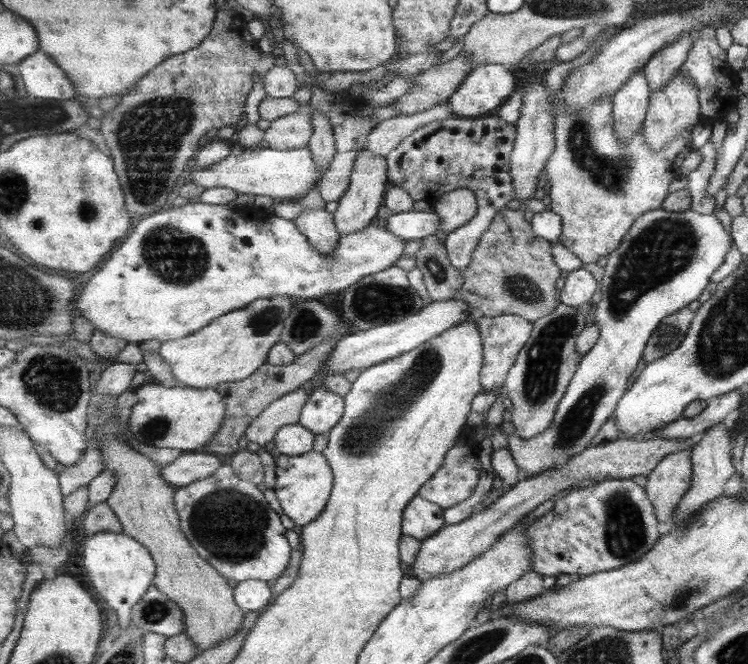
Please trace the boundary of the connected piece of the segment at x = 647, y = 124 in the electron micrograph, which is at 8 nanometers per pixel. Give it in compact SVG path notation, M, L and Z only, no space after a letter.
M680 71L672 75L670 82L650 93L648 108L646 109L646 118L644 119L644 139L650 149L660 151L666 147L674 137L682 135L682 131L694 128L702 121L700 114L700 105L698 98L698 87L688 75L682 75Z

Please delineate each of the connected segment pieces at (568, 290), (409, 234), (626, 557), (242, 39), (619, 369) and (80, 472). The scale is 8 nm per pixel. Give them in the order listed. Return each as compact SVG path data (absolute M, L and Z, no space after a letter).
M582 267L569 272L562 287L562 302L569 307L586 311L590 298L598 289L597 284L594 276Z
M402 212L388 217L386 226L400 238L422 240L430 235L440 234L440 214L434 212Z
M632 479L578 485L556 500L550 514L529 525L534 572L550 581L557 574L589 575L636 562L658 541L658 520L646 490Z
M225 1L218 11L214 32L202 41L201 46L186 54L176 54L170 58L170 62L158 66L152 74L142 78L133 90L123 95L122 102L102 118L100 130L116 158L127 203L135 217L147 217L170 207L172 192L178 190L181 182L185 181L186 166L204 146L208 132L224 126L233 126L239 130L243 125L242 118L247 114L246 102L254 90L256 78L265 78L270 70L282 63L279 58L264 51L260 42L261 39L256 38L250 30L246 18L230 2Z
M658 208L658 210L650 210L646 214L642 214L638 220L634 221L628 234L625 234L620 246L614 249L608 256L606 266L604 266L604 276L601 283L602 299L598 302L594 309L589 312L590 320L598 325L600 334L598 340L594 343L594 346L581 357L577 372L574 373L573 380L570 381L569 388L566 389L564 398L561 399L560 405L557 407L556 417L553 419L552 426L542 434L538 434L537 437L528 438L527 440L517 436L515 433L508 435L508 448L510 452L514 454L514 463L517 468L521 471L523 478L534 477L535 475L545 473L548 470L558 469L567 466L573 457L577 457L582 450L591 446L591 440L598 434L598 431L602 428L609 418L613 416L614 410L616 409L617 403L620 398L624 395L624 391L628 388L630 376L637 372L643 365L643 352L650 336L654 329L660 324L660 321L666 316L680 310L680 308L690 304L693 300L698 299L700 294L704 292L706 286L710 282L710 276L716 272L716 269L724 262L726 253L730 251L732 244L732 236L722 226L722 222L718 220L718 217L714 213L700 214L694 212L694 210L684 211L668 211L664 208Z
M92 445L86 450L86 457L77 466L66 468L60 474L65 497L69 497L80 488L89 486L92 481L105 472L103 455L102 450Z

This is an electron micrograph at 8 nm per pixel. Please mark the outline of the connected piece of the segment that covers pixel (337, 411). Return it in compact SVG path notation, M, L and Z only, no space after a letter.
M323 385L314 386L311 393L300 424L316 435L330 433L345 417L346 400Z

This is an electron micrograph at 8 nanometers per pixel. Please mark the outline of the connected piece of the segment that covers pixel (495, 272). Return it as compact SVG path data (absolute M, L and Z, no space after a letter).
M507 207L502 209L481 238L470 268L466 269L462 300L470 302L480 315L489 317L515 314L536 322L552 313L558 306L556 282L562 276L562 270L554 264L550 248L548 240L532 232L524 212Z

